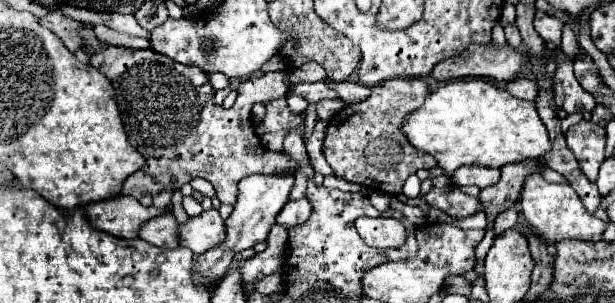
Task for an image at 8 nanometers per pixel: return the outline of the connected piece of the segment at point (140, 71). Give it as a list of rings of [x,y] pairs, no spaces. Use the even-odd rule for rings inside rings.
[[[90,44],[86,48],[90,56],[90,64],[94,64],[114,86],[114,92],[122,92],[122,96],[116,96],[116,104],[120,108],[120,116],[128,134],[128,142],[148,160],[148,166],[144,164],[138,172],[126,178],[122,184],[122,194],[132,194],[134,198],[142,198],[146,192],[150,196],[158,194],[164,188],[180,188],[182,184],[190,182],[192,178],[200,176],[206,178],[214,190],[216,196],[222,204],[236,204],[238,200],[238,184],[242,178],[250,174],[272,174],[272,172],[294,172],[296,162],[284,154],[284,152],[268,152],[262,144],[260,138],[254,132],[252,126],[252,106],[256,102],[270,102],[272,98],[286,96],[288,92],[288,74],[286,72],[268,72],[260,78],[246,80],[237,89],[238,96],[236,104],[226,110],[224,106],[216,106],[212,102],[214,98],[214,88],[210,92],[210,82],[206,72],[194,66],[178,64],[170,60],[168,56],[162,56],[154,52],[152,48],[148,50],[130,50],[130,48],[118,48],[118,46],[102,46],[96,48],[96,44]]]

